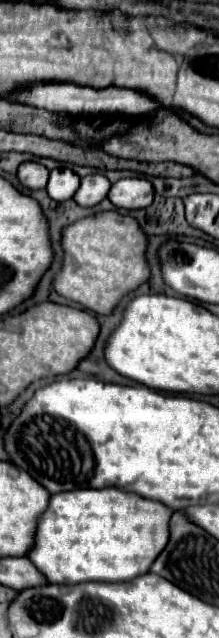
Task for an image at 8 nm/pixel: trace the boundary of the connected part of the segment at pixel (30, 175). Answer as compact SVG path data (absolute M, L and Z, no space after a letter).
M22 163L18 167L18 181L26 187L26 189L44 189L48 183L48 169L40 163Z

